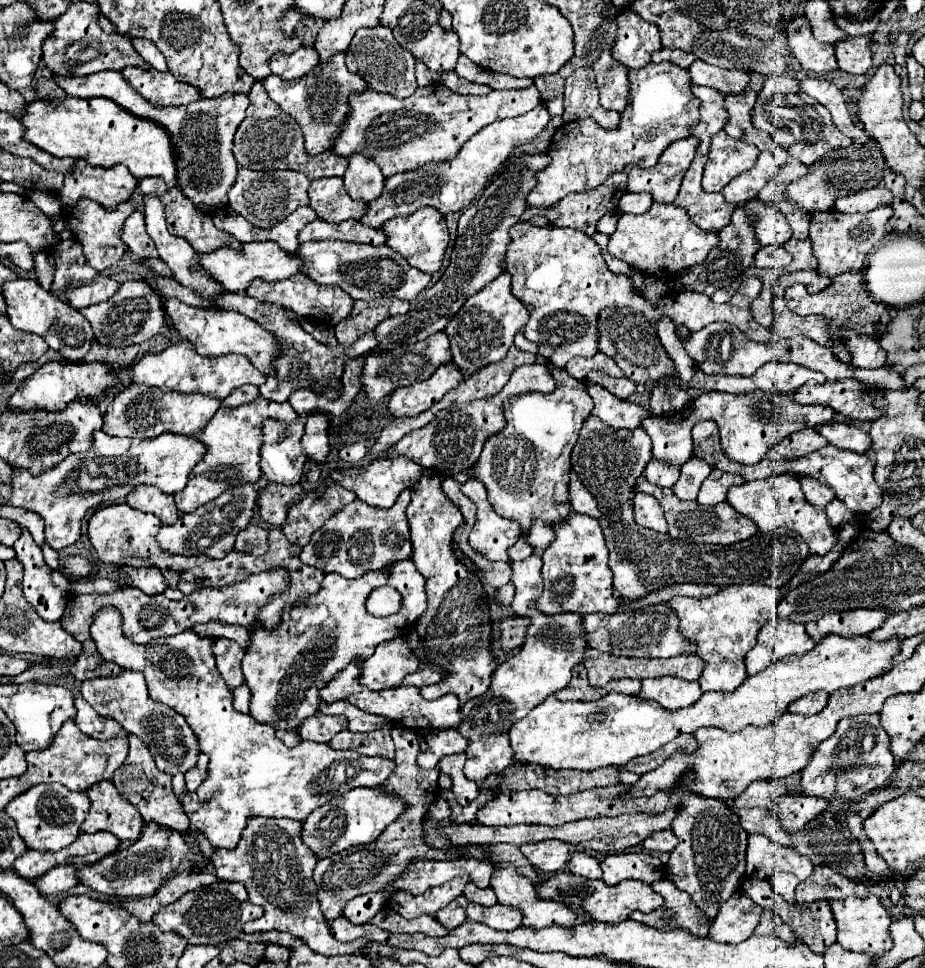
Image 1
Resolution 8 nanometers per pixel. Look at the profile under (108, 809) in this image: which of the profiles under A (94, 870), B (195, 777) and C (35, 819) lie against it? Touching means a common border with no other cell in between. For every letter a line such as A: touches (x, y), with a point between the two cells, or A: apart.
A: touches (140, 832)
B: apart
C: touches (87, 811)

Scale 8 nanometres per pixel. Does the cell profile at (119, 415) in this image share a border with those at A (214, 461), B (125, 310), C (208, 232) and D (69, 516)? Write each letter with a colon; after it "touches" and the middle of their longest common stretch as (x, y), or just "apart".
A: touches (207, 421)
B: apart
C: apart
D: touches (174, 433)

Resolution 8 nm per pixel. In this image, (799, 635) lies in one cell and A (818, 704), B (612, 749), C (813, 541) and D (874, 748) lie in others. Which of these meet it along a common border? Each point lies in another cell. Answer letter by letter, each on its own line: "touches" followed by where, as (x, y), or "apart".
A: apart
B: touches (782, 658)
C: apart
D: apart

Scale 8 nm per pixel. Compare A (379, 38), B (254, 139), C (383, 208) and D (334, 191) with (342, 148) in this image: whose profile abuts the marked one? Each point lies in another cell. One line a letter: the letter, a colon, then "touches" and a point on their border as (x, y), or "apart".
A: touches (392, 94)
B: touches (338, 154)
C: touches (463, 143)
D: apart

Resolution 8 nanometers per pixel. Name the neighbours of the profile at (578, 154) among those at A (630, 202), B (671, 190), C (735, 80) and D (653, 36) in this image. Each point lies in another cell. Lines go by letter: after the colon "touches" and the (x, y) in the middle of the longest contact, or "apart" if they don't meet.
A: apart
B: touches (659, 157)
C: touches (689, 75)
D: touches (641, 67)

